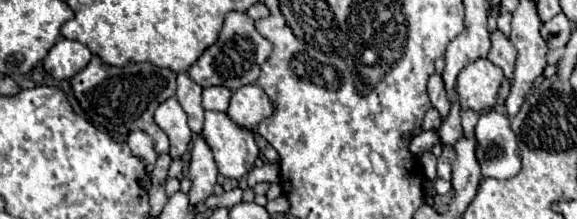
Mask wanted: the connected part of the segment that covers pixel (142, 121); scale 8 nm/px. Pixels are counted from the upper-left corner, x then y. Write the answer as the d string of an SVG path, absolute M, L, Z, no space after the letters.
M92 56L88 66L70 78L70 86L78 104L94 126L124 136L134 130L142 130L152 136L156 154L168 152L168 138L156 126L154 110L176 92L176 74L172 70L158 68L154 64L128 64L118 68L104 64L98 56Z

